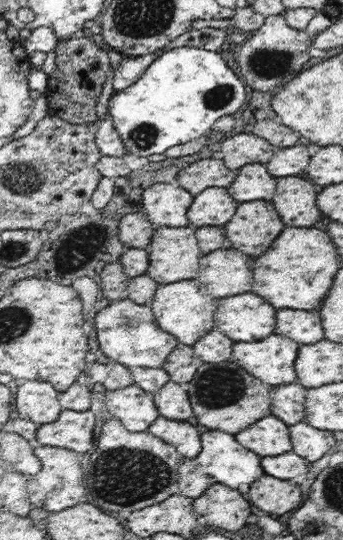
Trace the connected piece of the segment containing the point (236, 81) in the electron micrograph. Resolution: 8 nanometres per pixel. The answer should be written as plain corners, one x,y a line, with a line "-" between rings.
187,46
173,48
159,55
131,86
117,92
113,90
108,99
107,117
113,121
125,152
146,157
151,154
163,154
172,146
209,134
213,122
237,112
245,102
246,94
243,88
245,86
238,72
227,67
221,53

